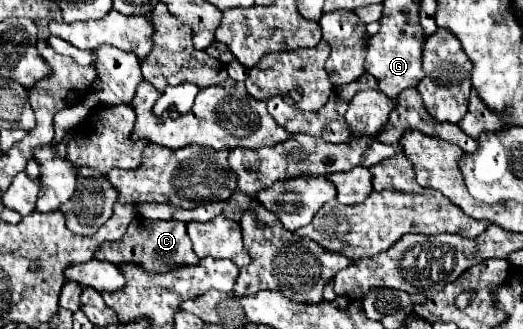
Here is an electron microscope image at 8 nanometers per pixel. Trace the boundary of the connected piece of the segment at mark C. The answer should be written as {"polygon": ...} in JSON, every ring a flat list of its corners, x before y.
{"polygon":[[135,216,127,234,119,242,105,242,97,252,95,258,109,260,115,266,123,264,139,264,149,274,167,274,177,266,193,266,199,264,197,254,191,250,191,240,187,234,187,226,179,220,147,220,143,216]]}

